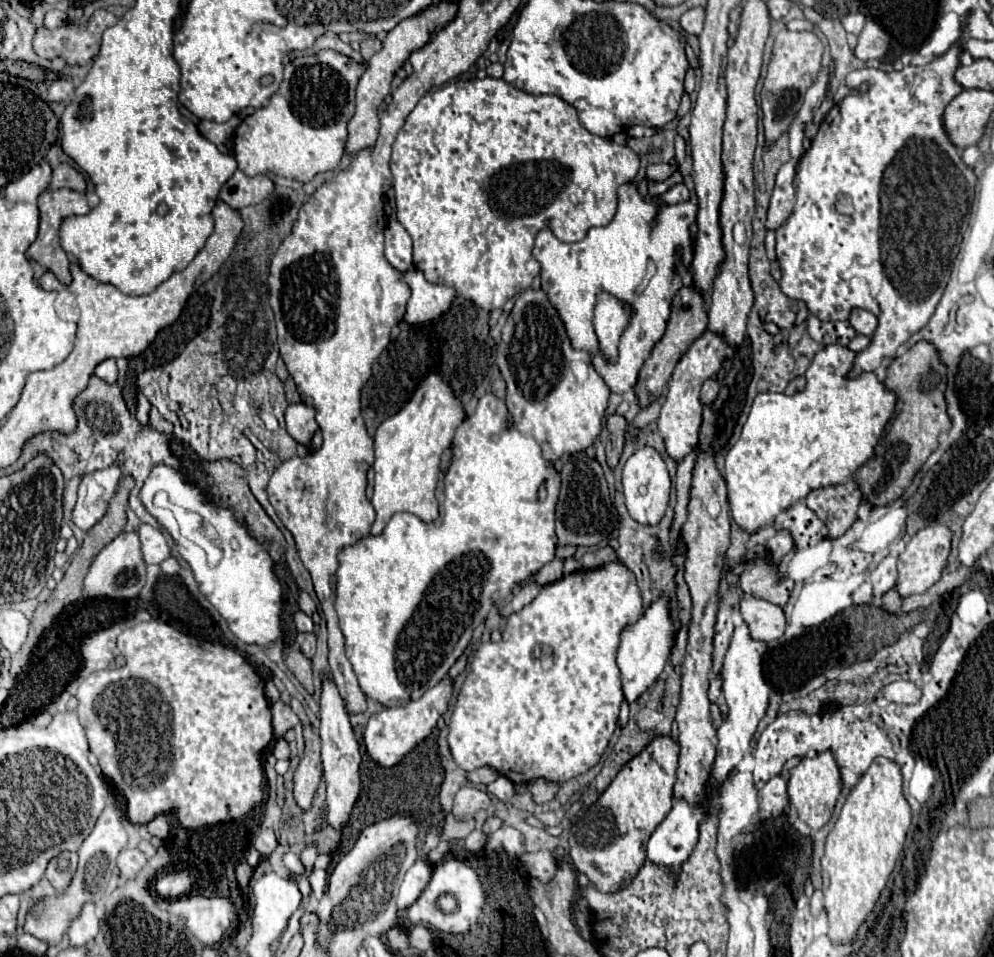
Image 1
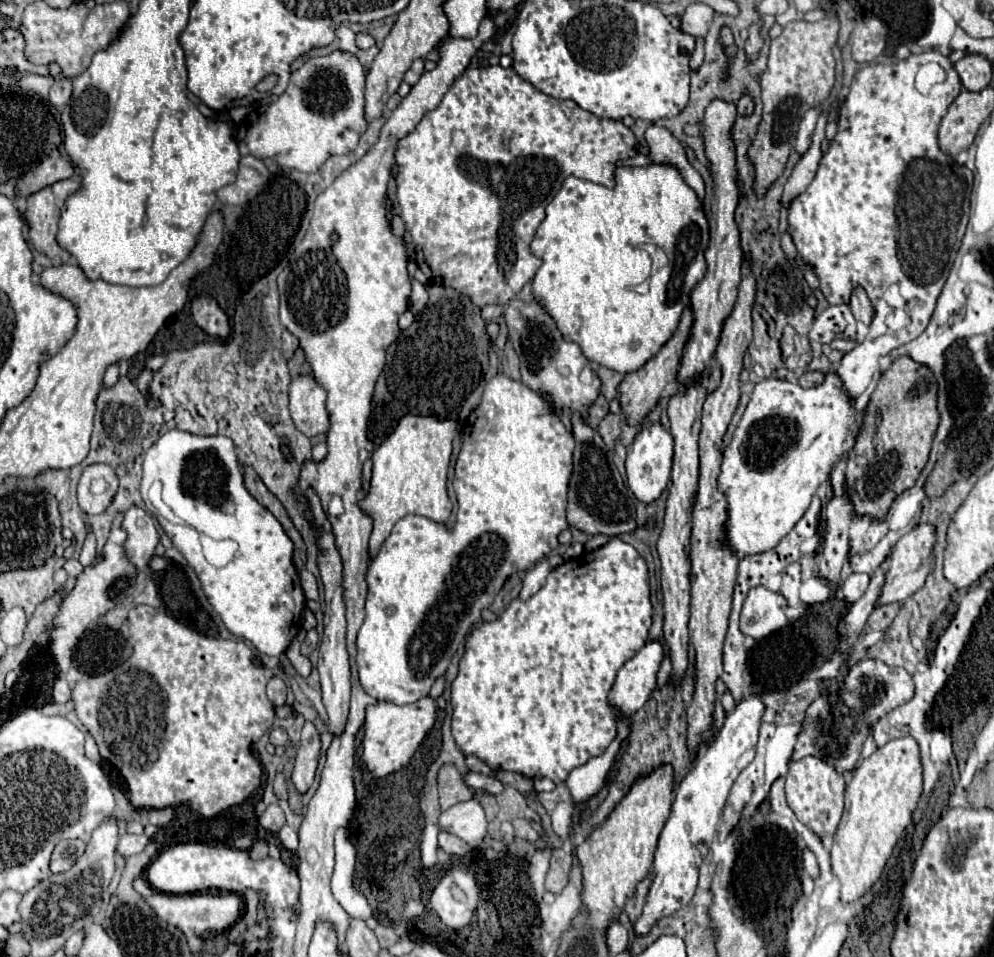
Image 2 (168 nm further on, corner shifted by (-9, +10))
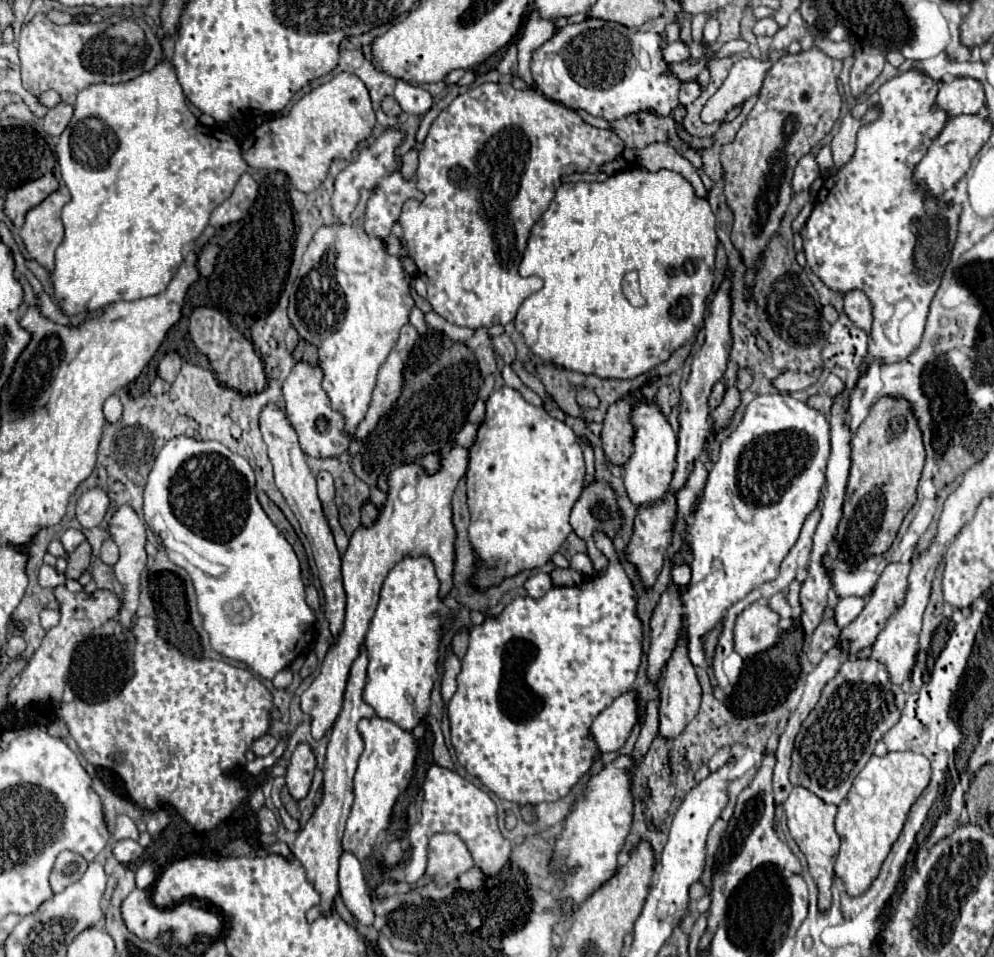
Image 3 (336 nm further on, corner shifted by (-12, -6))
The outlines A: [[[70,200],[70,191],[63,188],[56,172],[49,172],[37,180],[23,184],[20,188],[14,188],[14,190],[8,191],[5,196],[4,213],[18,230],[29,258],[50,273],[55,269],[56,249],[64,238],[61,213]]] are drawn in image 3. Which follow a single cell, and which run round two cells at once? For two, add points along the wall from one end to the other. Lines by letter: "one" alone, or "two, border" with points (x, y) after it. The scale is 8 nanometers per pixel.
A: two, border (62, 188), (52, 191), (38, 203), (24, 217), (23, 223), (18, 230)

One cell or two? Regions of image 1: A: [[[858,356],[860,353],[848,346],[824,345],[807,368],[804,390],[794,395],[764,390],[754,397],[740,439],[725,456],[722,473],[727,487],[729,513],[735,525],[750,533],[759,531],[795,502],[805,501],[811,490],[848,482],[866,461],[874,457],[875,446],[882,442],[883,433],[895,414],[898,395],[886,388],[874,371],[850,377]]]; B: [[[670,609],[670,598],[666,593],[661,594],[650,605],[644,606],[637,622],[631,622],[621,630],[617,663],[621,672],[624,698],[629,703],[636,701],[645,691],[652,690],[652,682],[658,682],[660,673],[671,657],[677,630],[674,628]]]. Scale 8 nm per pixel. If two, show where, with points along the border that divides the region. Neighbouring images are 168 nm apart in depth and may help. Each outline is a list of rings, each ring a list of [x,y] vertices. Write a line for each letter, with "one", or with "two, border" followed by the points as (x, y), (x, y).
A: one
B: one

